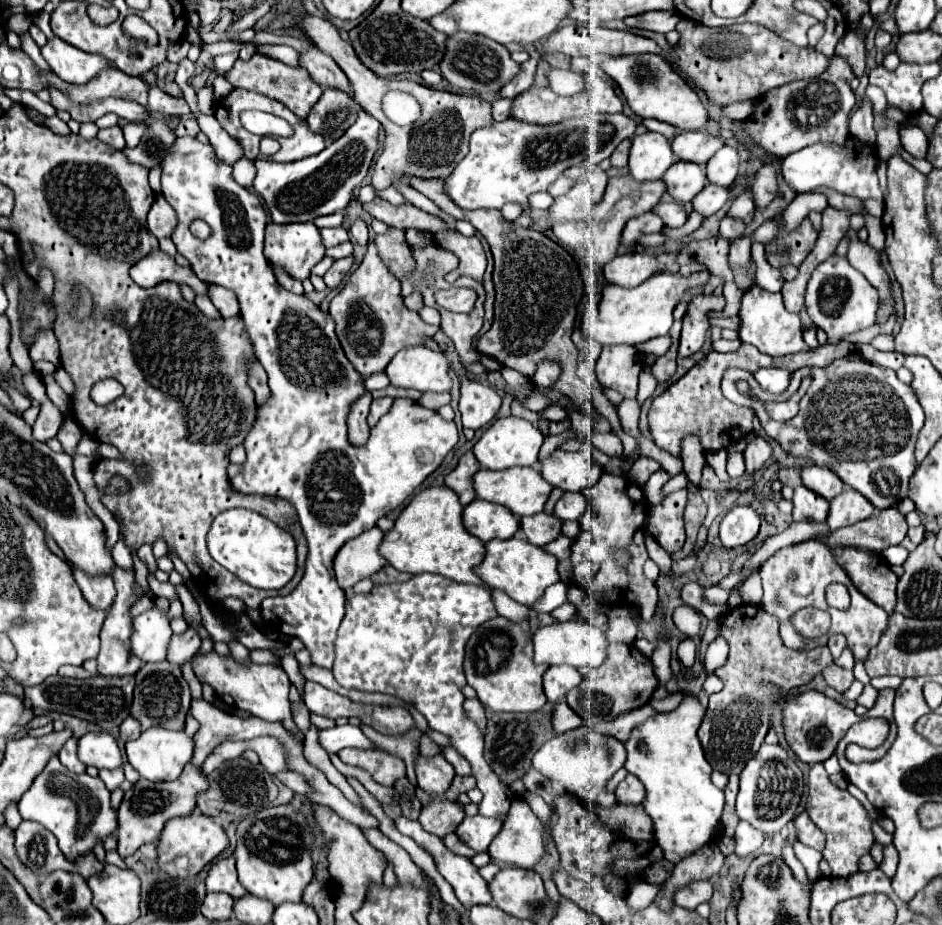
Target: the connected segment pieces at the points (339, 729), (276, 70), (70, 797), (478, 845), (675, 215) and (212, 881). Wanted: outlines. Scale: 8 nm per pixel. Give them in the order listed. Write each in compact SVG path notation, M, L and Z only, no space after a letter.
M335 726L329 730L319 730L319 744L327 750L327 752L339 752L345 746L353 746L353 748L375 748L375 744L361 732L359 726Z
M253 54L251 60L237 60L235 66L225 74L227 82L233 84L233 88L245 88L251 92L261 92L263 96L269 96L273 100L279 100L281 104L285 104L293 114L297 114L299 118L307 118L309 110L313 108L313 104L321 98L323 88L313 82L313 78L309 76L309 72L301 66L289 66L283 64L275 58L263 56L263 54Z
M53 756L47 766L43 768L43 772L33 780L33 786L23 794L19 806L19 814L23 820L33 820L43 824L49 832L53 832L53 836L59 842L61 852L65 854L67 860L77 860L79 856L91 852L95 848L97 842L103 842L107 836L111 836L117 830L117 812L111 808L111 800L109 800L109 790L105 788L105 784L99 778L91 778L89 774L73 774L69 772L57 756Z
M481 814L477 816L467 816L459 828L457 828L457 836L471 846L477 852L485 852L489 848L489 844L493 842L493 838L499 834L503 822L499 818L485 818Z
M665 200L665 202L659 202L657 206L653 206L651 210L653 214L657 214L665 226L669 228L679 228L685 224L685 210L681 204L673 202L673 200Z
M233 856L215 862L209 868L205 884L207 884L207 892L225 892L225 894L233 896L235 900L247 894L247 890L237 880L237 870L235 870L235 858Z

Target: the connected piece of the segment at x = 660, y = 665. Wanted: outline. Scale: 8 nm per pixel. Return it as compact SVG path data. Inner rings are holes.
M659 642L657 646L655 646L655 652L653 652L653 656L651 656L651 662L653 662L653 672L655 672L655 676L657 676L657 680L659 680L659 684L661 686L665 686L669 680L673 680L673 670L671 670L671 666L669 666L669 660L671 660L671 650L669 650L669 644L665 644L665 642Z

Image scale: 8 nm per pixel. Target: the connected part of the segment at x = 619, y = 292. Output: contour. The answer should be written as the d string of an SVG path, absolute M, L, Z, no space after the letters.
M693 272L691 276L675 276L675 274L655 274L635 288L623 288L615 284L607 284L603 290L603 298L599 304L599 322L595 340L599 344L637 344L657 336L665 336L673 324L673 310L681 302L683 294L695 286L701 286L709 280L709 272Z

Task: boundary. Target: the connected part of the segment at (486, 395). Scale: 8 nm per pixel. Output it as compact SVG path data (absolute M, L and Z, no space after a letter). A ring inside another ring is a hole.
M463 380L461 382L461 400L459 400L459 412L463 418L465 428L483 428L487 422L491 422L501 406L501 396L481 382Z

